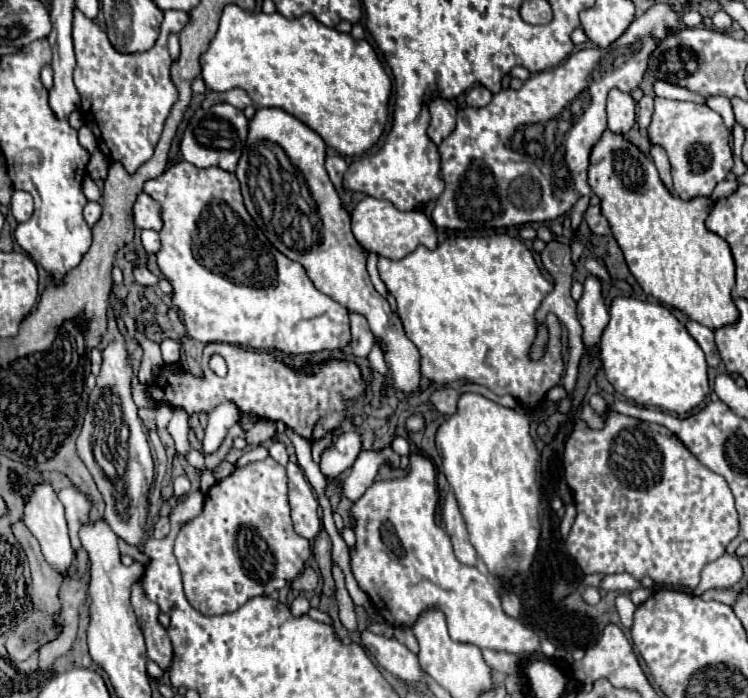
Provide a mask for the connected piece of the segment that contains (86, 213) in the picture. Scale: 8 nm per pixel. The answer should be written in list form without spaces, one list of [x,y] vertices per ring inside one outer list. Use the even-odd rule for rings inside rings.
[[[89,201],[85,205],[85,209],[83,209],[83,217],[85,217],[87,225],[93,227],[99,221],[99,217],[101,217],[101,205],[97,201]]]

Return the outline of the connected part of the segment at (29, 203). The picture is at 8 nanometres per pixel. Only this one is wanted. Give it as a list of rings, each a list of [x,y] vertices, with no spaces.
[[[15,191],[11,197],[11,213],[19,223],[27,221],[33,215],[33,197],[25,191]]]

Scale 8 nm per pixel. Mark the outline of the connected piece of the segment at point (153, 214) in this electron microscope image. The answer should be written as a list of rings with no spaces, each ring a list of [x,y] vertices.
[[[145,193],[137,195],[133,213],[135,213],[135,225],[139,229],[145,229],[145,227],[151,227],[155,231],[161,229],[161,217],[157,211],[157,203],[153,203],[153,199],[149,199],[149,195],[145,195]]]

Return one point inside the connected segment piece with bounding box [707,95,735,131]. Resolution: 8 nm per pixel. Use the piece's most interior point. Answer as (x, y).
(720, 104)

